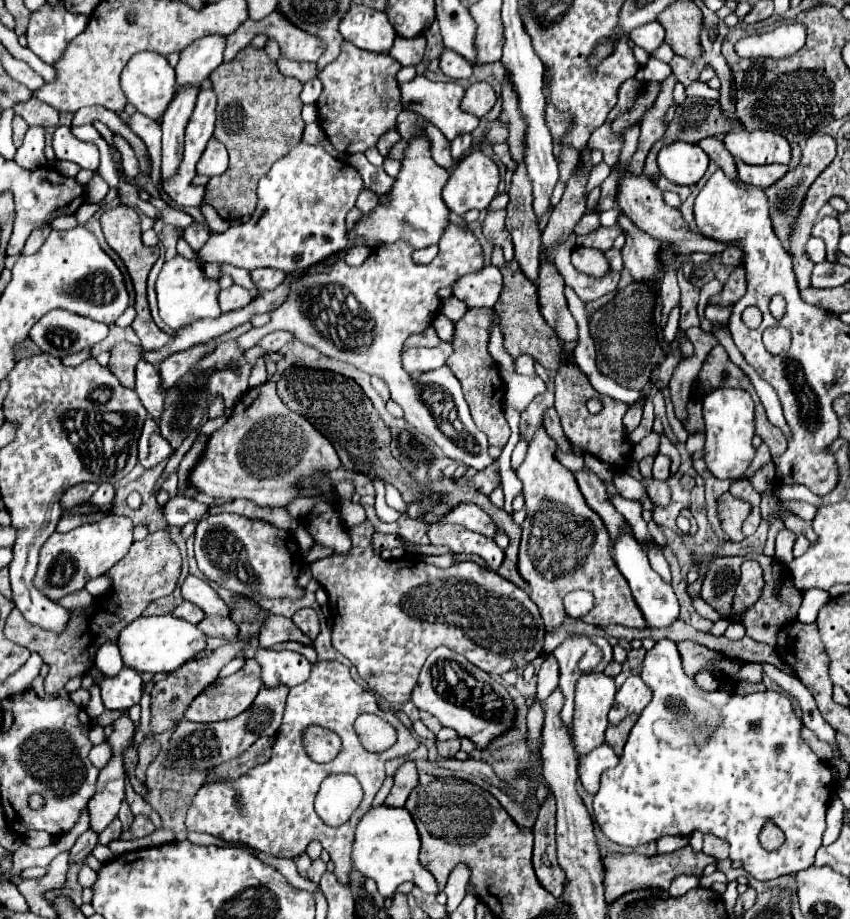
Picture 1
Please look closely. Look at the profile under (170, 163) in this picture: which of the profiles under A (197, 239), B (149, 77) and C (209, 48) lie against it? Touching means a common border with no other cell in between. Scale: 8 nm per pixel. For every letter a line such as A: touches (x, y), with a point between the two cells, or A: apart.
A: apart
B: touches (168, 104)
C: touches (187, 88)

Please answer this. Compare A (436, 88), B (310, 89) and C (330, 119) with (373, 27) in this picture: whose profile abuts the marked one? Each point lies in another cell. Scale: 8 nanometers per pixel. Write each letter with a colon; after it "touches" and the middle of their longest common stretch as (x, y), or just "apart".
A: apart
B: apart
C: touches (364, 49)

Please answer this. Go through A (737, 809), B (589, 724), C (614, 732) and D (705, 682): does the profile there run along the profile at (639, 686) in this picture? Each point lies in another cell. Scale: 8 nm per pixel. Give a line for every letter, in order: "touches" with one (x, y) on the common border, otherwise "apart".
A: touches (650, 691)
B: touches (610, 707)
C: touches (622, 720)
D: apart

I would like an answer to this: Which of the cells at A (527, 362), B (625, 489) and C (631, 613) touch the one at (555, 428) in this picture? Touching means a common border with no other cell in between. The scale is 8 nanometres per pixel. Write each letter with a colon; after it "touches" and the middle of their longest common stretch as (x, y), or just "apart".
A: apart
B: apart
C: touches (549, 435)

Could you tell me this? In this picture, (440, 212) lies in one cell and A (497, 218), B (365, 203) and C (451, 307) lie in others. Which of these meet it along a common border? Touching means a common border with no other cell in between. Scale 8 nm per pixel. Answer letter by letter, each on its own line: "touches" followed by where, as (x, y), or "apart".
A: apart
B: touches (371, 211)
C: apart

